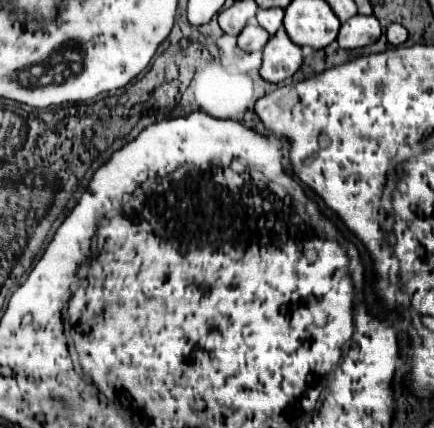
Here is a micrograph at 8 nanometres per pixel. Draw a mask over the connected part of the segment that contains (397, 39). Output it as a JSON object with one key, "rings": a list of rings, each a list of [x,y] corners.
{"rings":[[[392,24],[392,26],[388,26],[388,30],[386,30],[386,38],[388,38],[388,42],[390,42],[392,46],[400,46],[400,44],[406,42],[408,32],[406,32],[406,28],[400,26],[400,24]]]}

